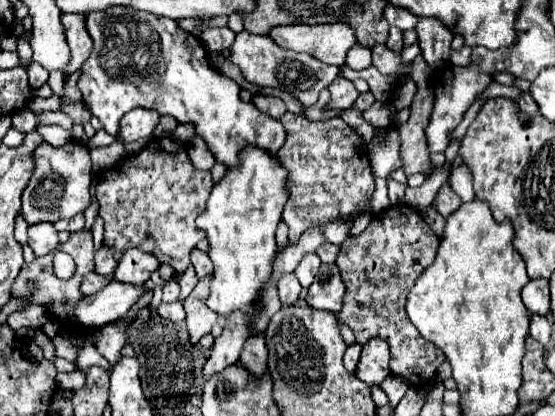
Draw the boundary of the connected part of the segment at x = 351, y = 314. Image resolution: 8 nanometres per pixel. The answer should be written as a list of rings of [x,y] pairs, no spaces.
[[[397,204],[373,214],[367,230],[355,238],[347,238],[337,254],[337,266],[345,286],[349,286],[349,294],[345,294],[345,304],[337,318],[353,330],[357,344],[365,344],[371,338],[385,340],[391,346],[393,356],[391,372],[407,380],[413,388],[423,388],[433,382],[437,368],[445,360],[445,354],[417,332],[405,312],[407,294],[423,270],[433,264],[437,248],[439,238],[421,214],[407,204]]]

